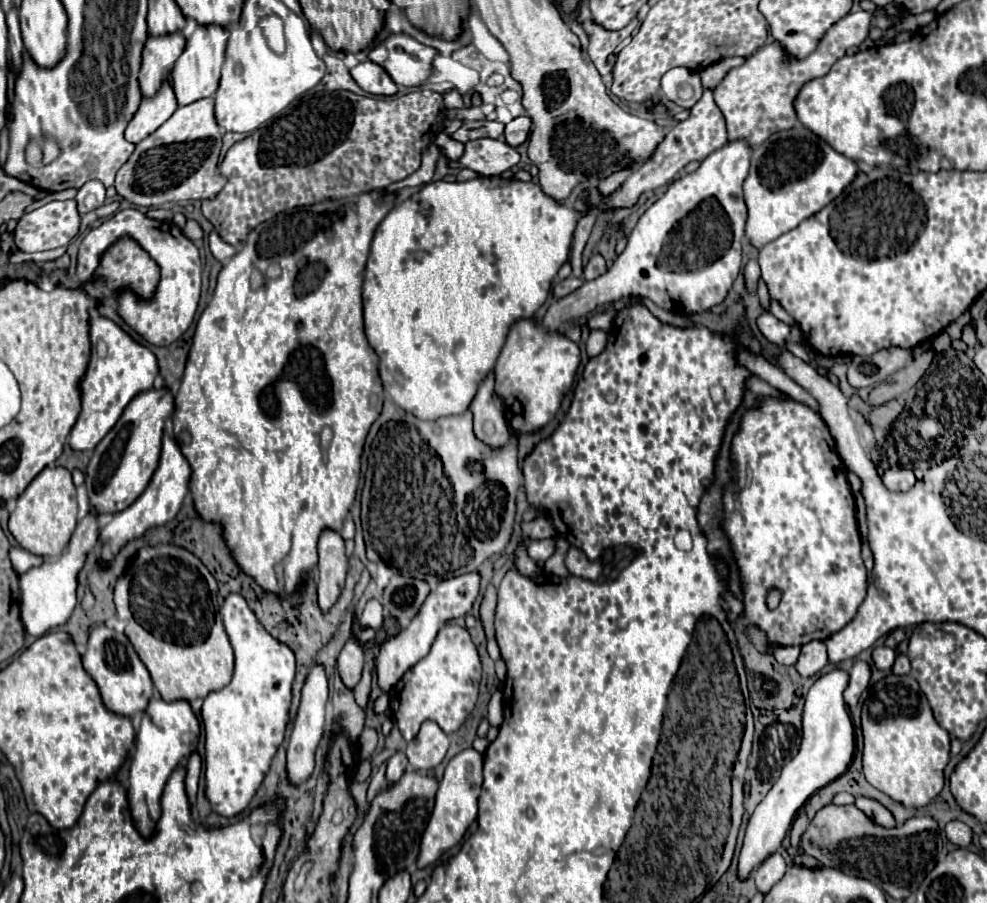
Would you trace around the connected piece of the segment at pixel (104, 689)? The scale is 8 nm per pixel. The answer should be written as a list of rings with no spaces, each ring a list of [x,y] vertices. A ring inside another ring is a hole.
[[[97,625],[89,635],[87,653],[83,655],[83,667],[97,683],[103,705],[109,711],[123,717],[133,717],[135,713],[143,713],[147,709],[147,703],[153,695],[153,683],[151,683],[147,667],[137,657],[125,633],[117,633],[115,629],[107,625]]]

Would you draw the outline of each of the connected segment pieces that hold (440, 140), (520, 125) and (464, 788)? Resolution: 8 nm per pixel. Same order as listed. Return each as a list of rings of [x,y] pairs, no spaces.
[[[439,133],[437,137],[435,137],[435,145],[441,149],[441,153],[447,157],[449,155],[449,159],[451,161],[457,161],[461,155],[463,155],[463,145],[459,143],[459,141],[455,141],[451,135],[447,135],[447,133]]]
[[[525,115],[517,117],[517,119],[513,119],[511,123],[505,125],[505,141],[511,147],[519,147],[521,143],[525,143],[529,129],[531,129],[531,119],[525,117]]]
[[[473,747],[455,755],[449,761],[449,765],[445,767],[445,775],[439,783],[439,791],[437,791],[437,799],[435,799],[435,809],[433,809],[429,825],[421,837],[421,851],[419,851],[417,867],[423,869],[423,867],[435,863],[447,849],[451,849],[453,845],[457,845],[461,841],[467,827],[475,821],[477,799],[479,799],[481,783],[483,783],[481,771],[483,771],[483,755],[477,753]]]

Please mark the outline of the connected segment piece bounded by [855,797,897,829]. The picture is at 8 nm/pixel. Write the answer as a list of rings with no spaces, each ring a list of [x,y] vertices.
[[[857,797],[857,799],[855,799],[855,805],[857,805],[873,823],[877,823],[877,825],[881,825],[881,827],[885,827],[885,829],[891,829],[891,827],[897,825],[895,819],[893,819],[893,815],[891,815],[883,805],[879,805],[879,801],[871,801],[869,797]]]

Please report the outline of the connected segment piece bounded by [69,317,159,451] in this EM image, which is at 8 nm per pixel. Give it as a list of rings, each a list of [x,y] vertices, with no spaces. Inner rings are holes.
[[[105,317],[91,319],[91,361],[87,373],[81,381],[81,401],[83,409],[77,423],[71,429],[69,445],[75,451],[91,451],[97,443],[111,431],[111,427],[121,417],[127,403],[141,391],[153,387],[153,379],[159,373],[155,355],[135,343],[121,327]]]

